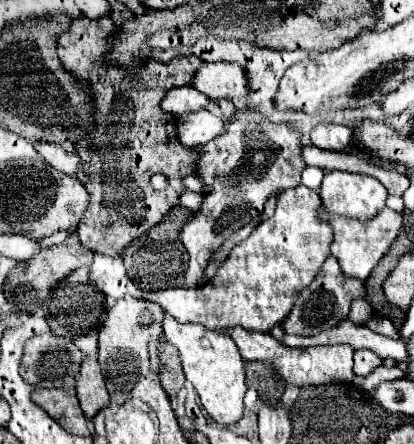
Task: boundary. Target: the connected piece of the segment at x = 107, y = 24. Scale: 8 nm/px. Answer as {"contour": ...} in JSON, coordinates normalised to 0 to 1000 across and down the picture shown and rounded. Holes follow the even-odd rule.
{"contour":[[[191,38],[138,88],[138,128],[152,155],[205,187],[229,227],[220,250],[229,268],[225,300],[215,300],[215,313],[196,313],[181,327],[181,345],[196,358],[186,403],[215,430],[215,466],[196,489],[186,525],[205,556],[254,574],[292,574],[316,543],[379,507],[394,484],[428,462],[428,444],[442,430],[437,399],[471,390],[466,363],[481,336],[447,336],[432,322],[428,264],[394,255],[384,241],[403,196],[413,200],[403,169],[384,169],[389,160],[379,155],[360,160],[355,146],[345,160],[316,164],[287,155],[258,128],[258,97],[278,70],[283,61],[263,38],[239,47]],[[374,385],[403,399],[399,430],[370,426],[365,399]]]}

